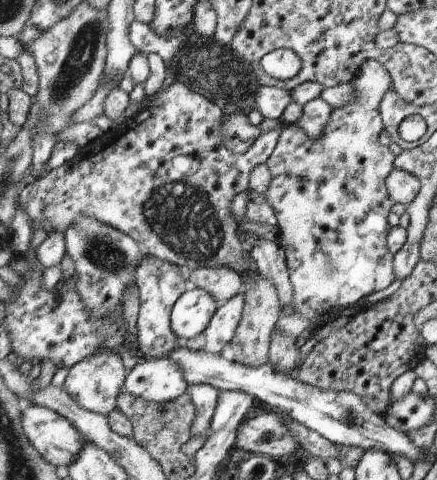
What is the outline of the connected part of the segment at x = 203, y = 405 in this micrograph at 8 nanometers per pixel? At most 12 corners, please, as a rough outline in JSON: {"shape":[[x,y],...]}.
{"shape":[[190,385],[197,407],[191,438],[207,435],[220,390]]}

